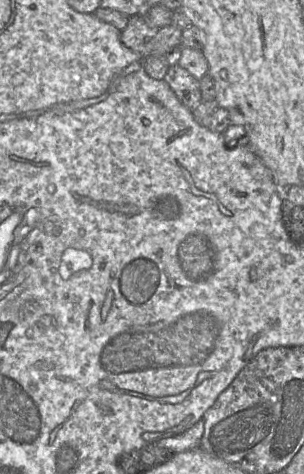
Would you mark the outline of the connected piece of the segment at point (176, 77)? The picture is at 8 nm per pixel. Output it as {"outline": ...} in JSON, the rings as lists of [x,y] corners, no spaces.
{"outline":[[[179,64],[170,66],[164,77],[179,101],[191,112],[201,103],[199,80]]]}

